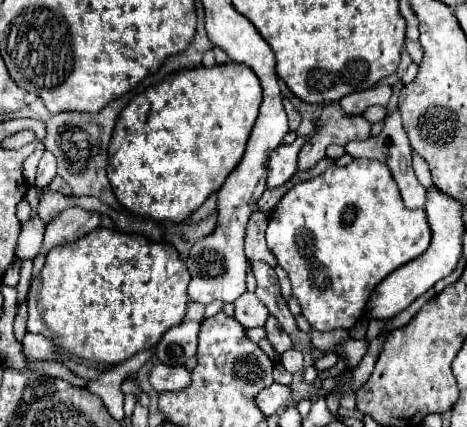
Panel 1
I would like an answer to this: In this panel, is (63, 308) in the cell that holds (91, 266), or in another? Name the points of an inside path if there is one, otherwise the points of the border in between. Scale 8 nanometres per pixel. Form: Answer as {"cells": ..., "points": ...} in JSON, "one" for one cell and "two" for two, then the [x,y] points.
{"cells":"one","points":[[73,294]]}

